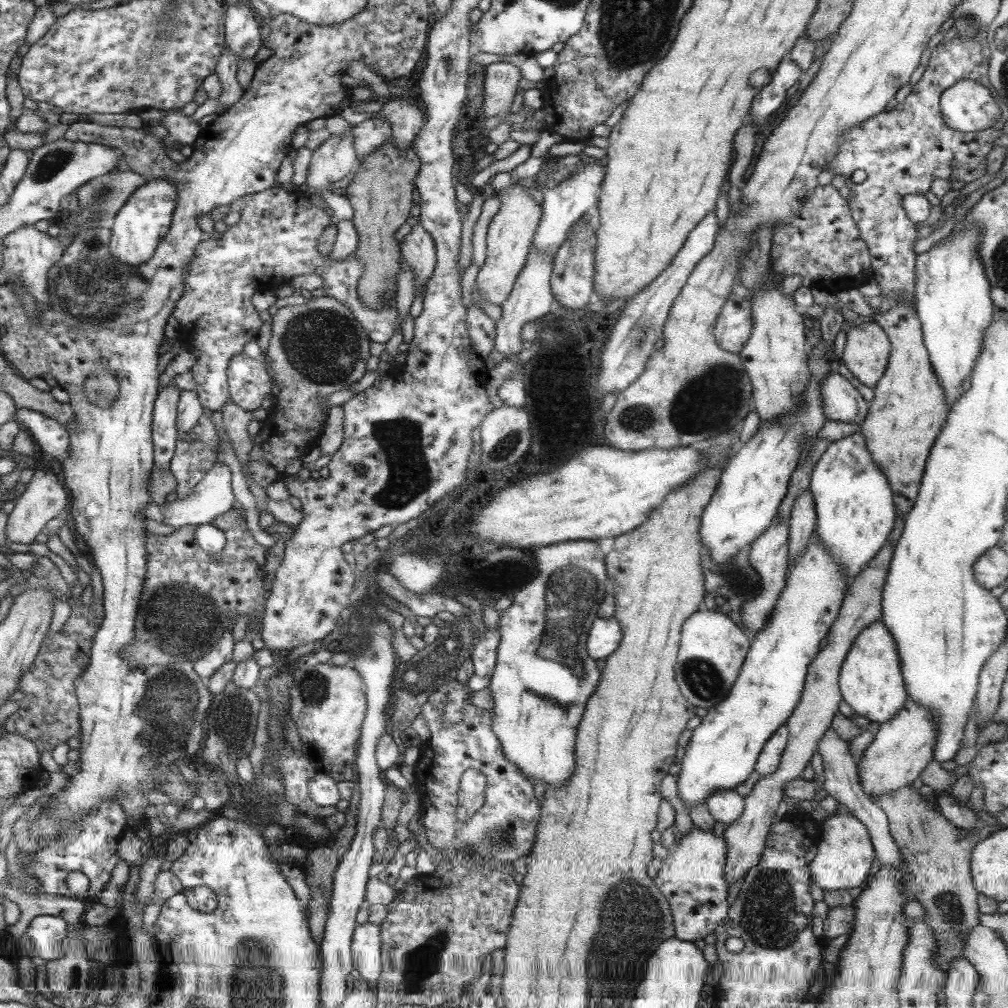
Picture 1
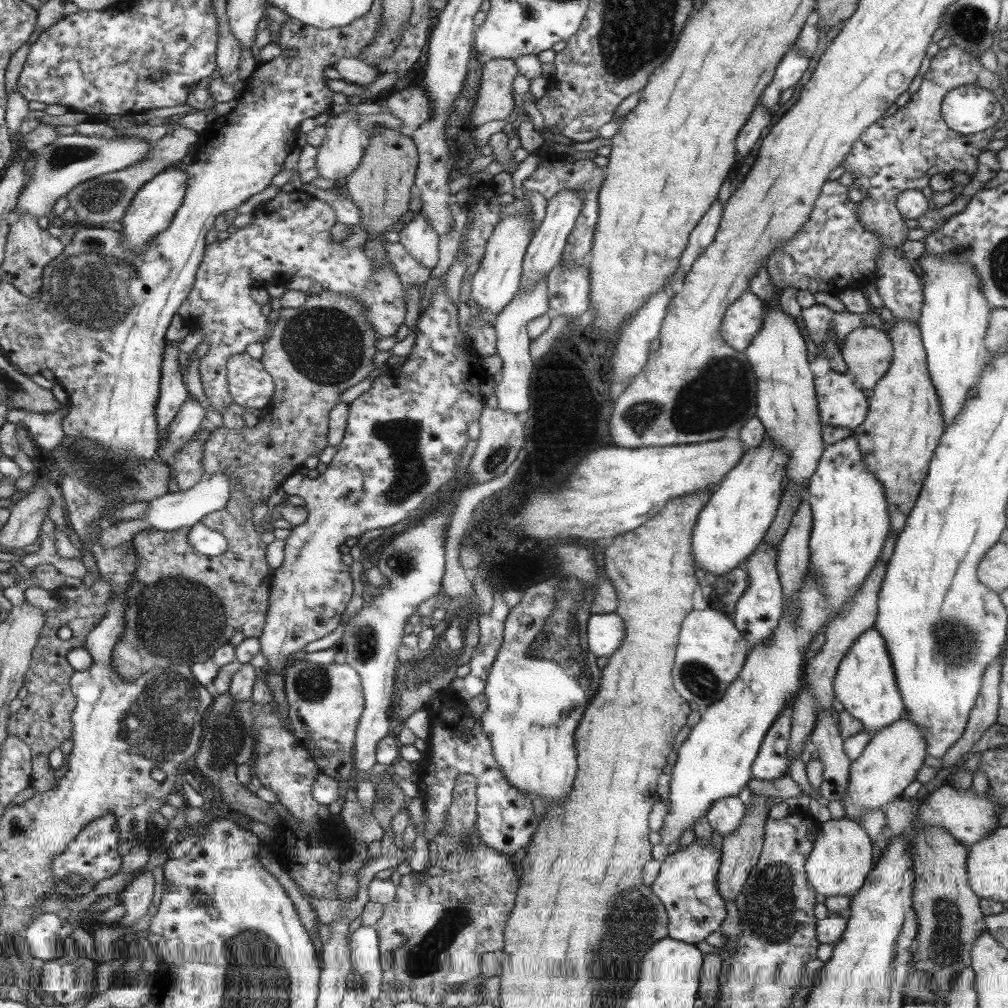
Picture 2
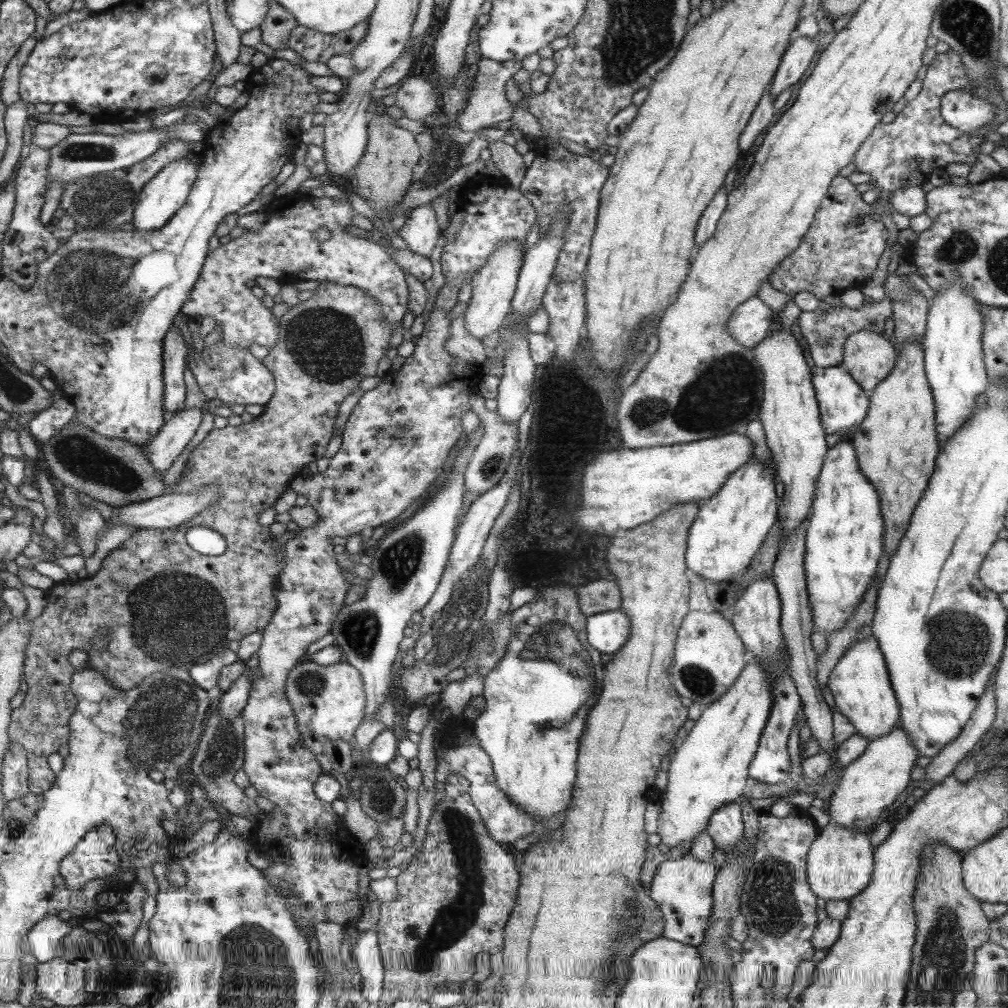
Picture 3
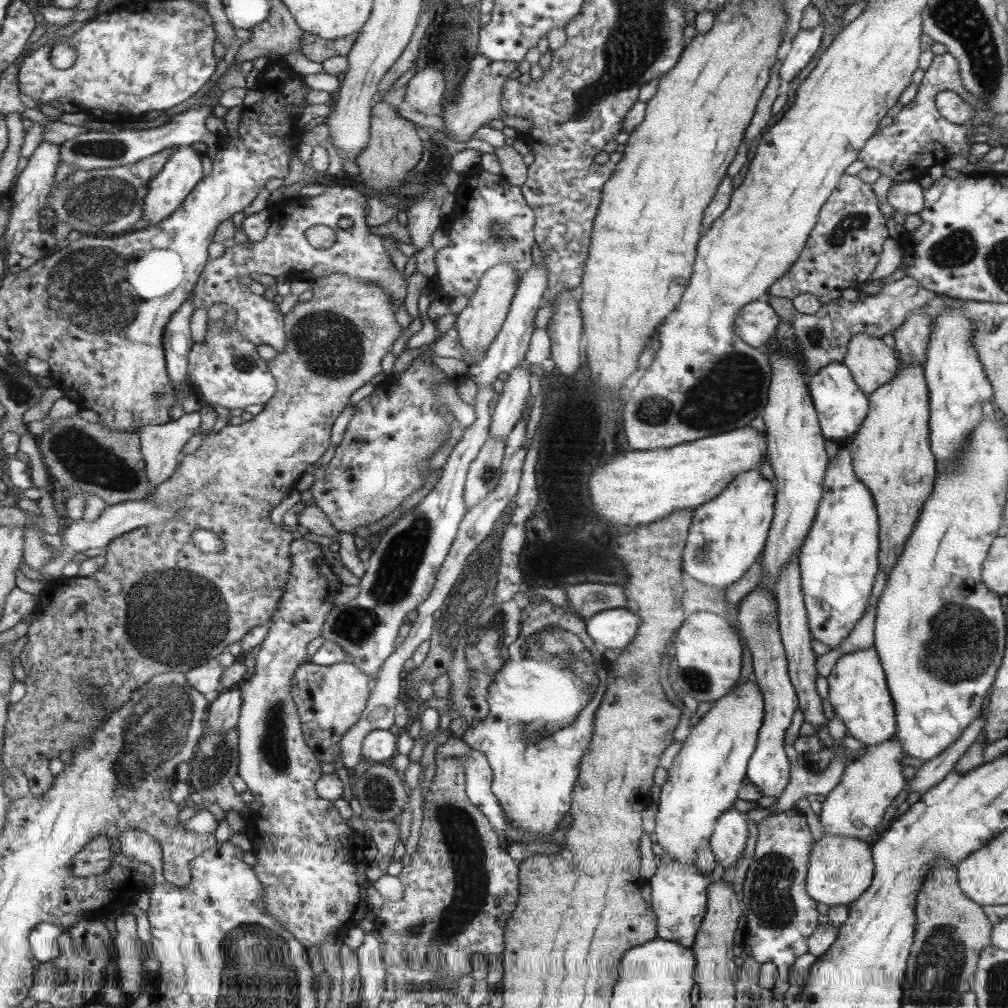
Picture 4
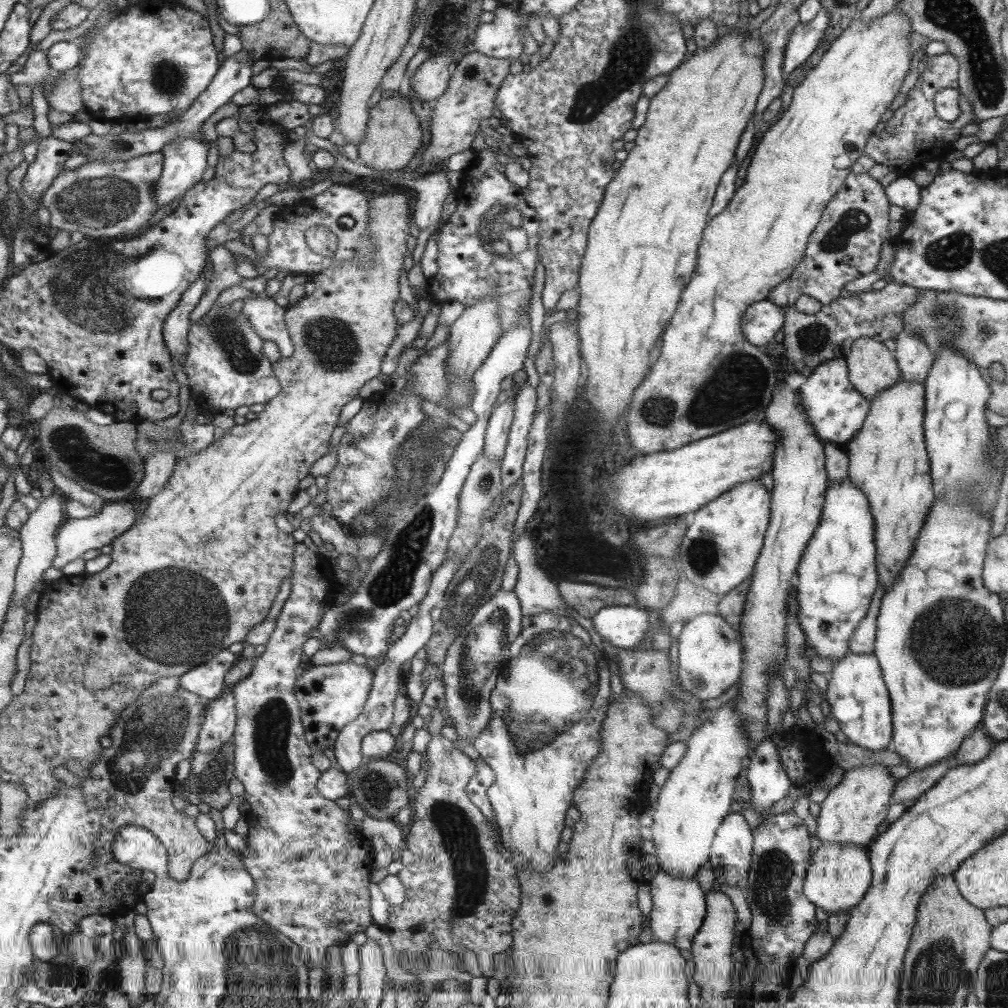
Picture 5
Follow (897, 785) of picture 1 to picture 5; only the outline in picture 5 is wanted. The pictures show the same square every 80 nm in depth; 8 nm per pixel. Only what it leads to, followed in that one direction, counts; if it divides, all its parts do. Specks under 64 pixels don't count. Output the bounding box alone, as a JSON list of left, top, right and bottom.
[815,764,896,847]

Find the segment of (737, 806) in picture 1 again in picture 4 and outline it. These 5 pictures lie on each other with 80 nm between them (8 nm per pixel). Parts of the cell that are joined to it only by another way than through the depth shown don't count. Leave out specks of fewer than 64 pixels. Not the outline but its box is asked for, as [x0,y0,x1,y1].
[709,807,748,868]

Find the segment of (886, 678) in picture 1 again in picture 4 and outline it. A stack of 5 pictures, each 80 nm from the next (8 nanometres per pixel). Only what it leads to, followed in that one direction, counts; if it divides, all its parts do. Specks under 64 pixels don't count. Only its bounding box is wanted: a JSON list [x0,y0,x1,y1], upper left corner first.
[826,646,894,748]

